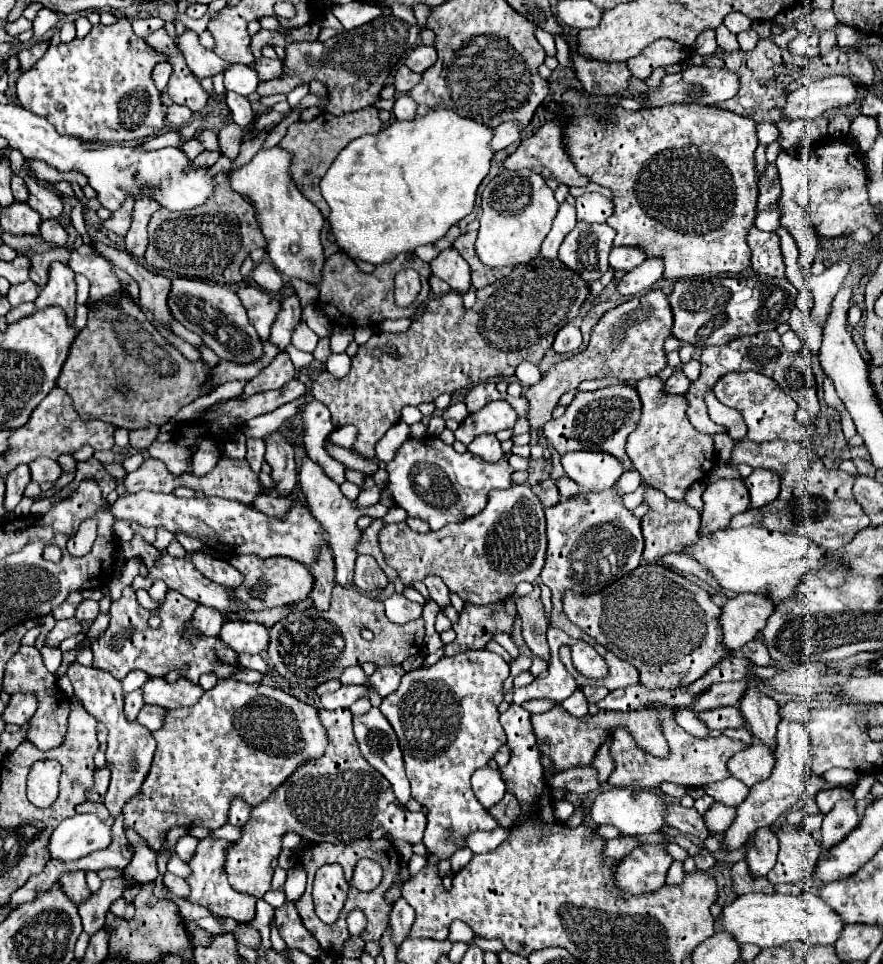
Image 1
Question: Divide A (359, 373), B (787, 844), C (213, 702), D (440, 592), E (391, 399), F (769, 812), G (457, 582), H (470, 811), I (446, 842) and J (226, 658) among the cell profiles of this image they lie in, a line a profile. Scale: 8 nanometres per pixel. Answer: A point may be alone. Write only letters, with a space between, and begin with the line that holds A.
A E
B
C
D
F
G
H I
J

